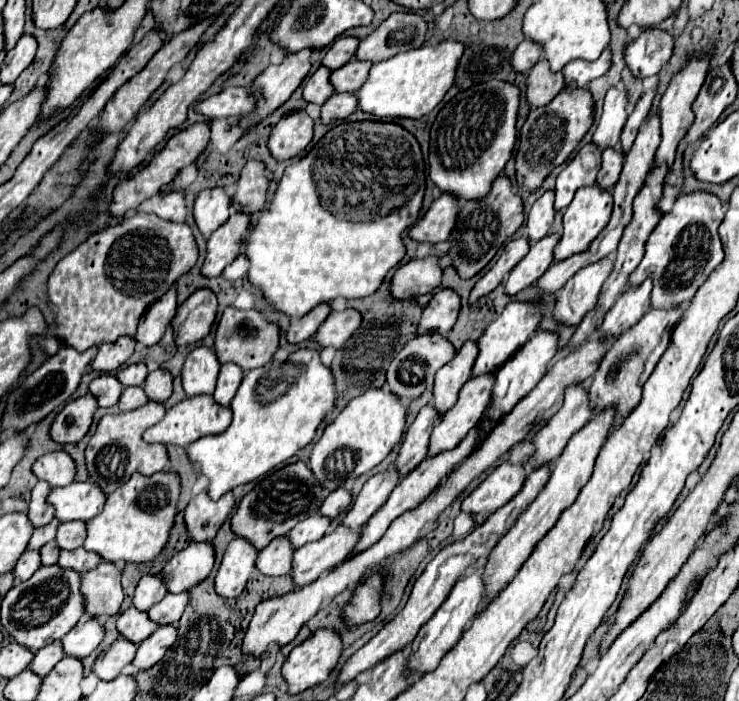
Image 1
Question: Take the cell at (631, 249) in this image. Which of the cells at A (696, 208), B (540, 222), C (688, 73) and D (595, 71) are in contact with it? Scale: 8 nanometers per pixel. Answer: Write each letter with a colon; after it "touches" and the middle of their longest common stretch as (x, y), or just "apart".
A: touches (644, 249)
B: apart
C: touches (662, 164)
D: apart

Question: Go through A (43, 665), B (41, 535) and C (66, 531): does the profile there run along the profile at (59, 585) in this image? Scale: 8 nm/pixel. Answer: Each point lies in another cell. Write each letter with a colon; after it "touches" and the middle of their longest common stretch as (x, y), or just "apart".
A: touches (48, 644)
B: apart
C: apart

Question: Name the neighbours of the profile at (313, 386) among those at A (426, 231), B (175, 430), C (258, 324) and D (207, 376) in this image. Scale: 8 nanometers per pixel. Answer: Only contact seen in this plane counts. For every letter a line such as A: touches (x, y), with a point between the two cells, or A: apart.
A: apart
B: touches (216, 433)
C: touches (258, 367)
D: apart

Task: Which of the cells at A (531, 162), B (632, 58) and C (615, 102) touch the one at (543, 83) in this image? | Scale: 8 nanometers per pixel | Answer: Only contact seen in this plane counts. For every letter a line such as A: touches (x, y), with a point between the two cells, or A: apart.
A: touches (550, 101)
B: apart
C: apart

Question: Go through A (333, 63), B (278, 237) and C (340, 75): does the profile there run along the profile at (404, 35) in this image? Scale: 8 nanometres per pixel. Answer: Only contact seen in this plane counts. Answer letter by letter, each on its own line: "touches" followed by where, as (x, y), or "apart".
A: touches (357, 48)
B: apart
C: touches (363, 60)

